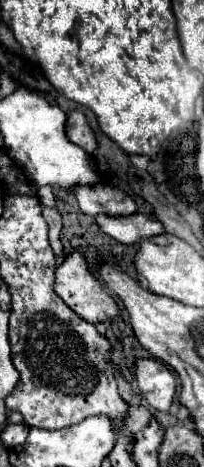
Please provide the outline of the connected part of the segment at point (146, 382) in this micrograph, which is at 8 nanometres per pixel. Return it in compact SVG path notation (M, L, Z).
M152 358L138 360L136 380L140 392L152 408L166 412L172 406L172 400L176 396L176 376L164 362Z

